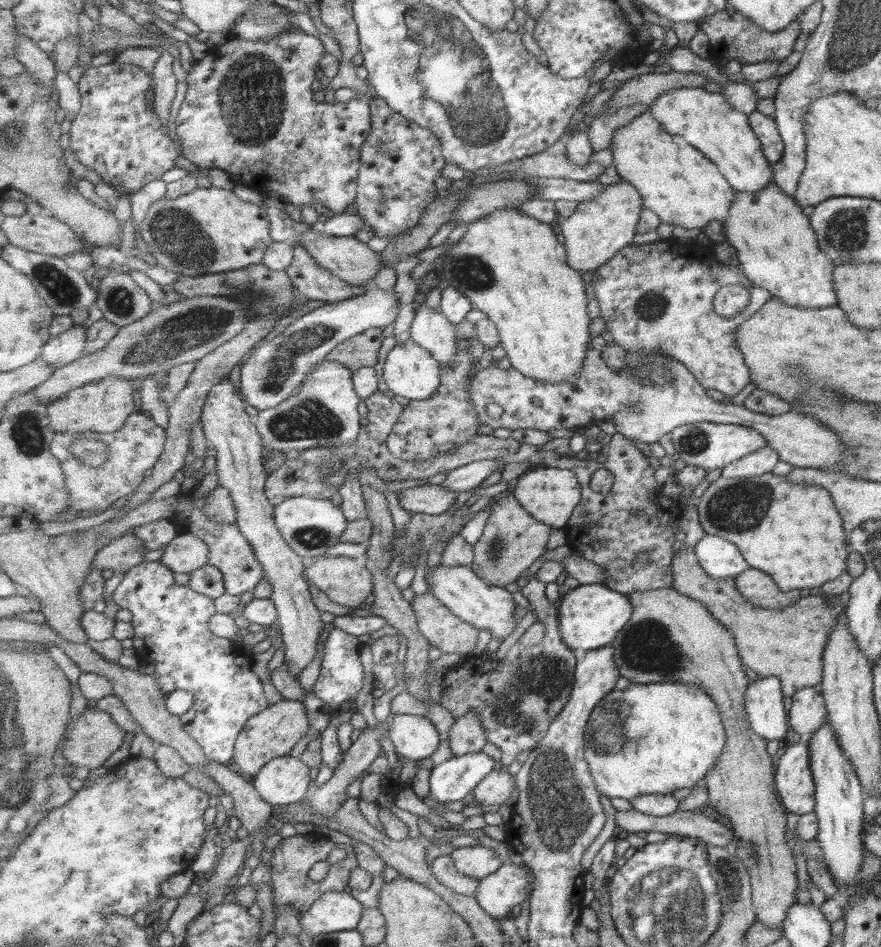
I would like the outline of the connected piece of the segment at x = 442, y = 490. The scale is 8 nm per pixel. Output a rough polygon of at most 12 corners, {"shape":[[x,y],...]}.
{"shape":[[441,484],[398,492],[407,512],[443,515],[457,494]]}

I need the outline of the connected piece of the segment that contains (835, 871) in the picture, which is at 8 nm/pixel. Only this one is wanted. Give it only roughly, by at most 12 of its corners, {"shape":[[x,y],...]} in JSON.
{"shape":[[829,721],[806,740],[817,834],[837,890],[862,861],[858,776]]}

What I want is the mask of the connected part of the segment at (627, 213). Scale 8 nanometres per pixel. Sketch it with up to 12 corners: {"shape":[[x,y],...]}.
{"shape":[[625,179],[562,223],[583,273],[632,244],[645,200]]}

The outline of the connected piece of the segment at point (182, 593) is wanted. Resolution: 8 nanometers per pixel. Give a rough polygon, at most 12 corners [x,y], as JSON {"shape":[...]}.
{"shape":[[145,560],[111,601],[207,757],[231,764],[269,708],[252,656],[213,634],[214,598]]}

